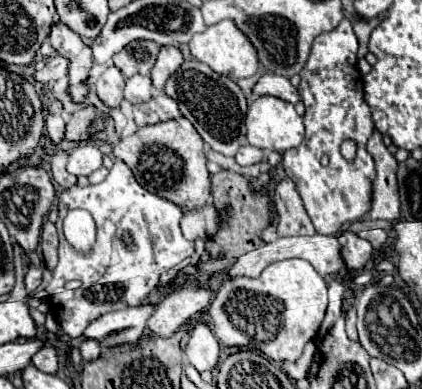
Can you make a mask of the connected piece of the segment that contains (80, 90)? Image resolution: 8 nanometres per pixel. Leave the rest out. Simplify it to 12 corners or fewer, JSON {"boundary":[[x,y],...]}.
{"boundary":[[61,23],[51,45],[71,61],[69,93],[81,103],[93,61],[91,47]]}

